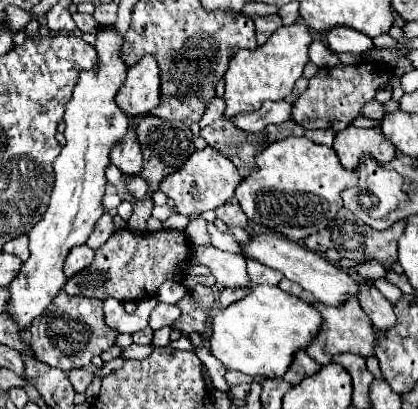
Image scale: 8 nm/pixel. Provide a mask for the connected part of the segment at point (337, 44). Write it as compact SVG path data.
M338 26L336 30L330 30L326 34L328 38L328 46L334 54L342 54L342 52L350 52L350 54L364 54L370 48L374 48L372 38L346 28L346 26Z

